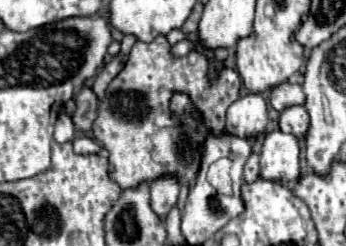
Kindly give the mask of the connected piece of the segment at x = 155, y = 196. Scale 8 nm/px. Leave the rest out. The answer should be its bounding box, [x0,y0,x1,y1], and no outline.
[150,175,178,217]

